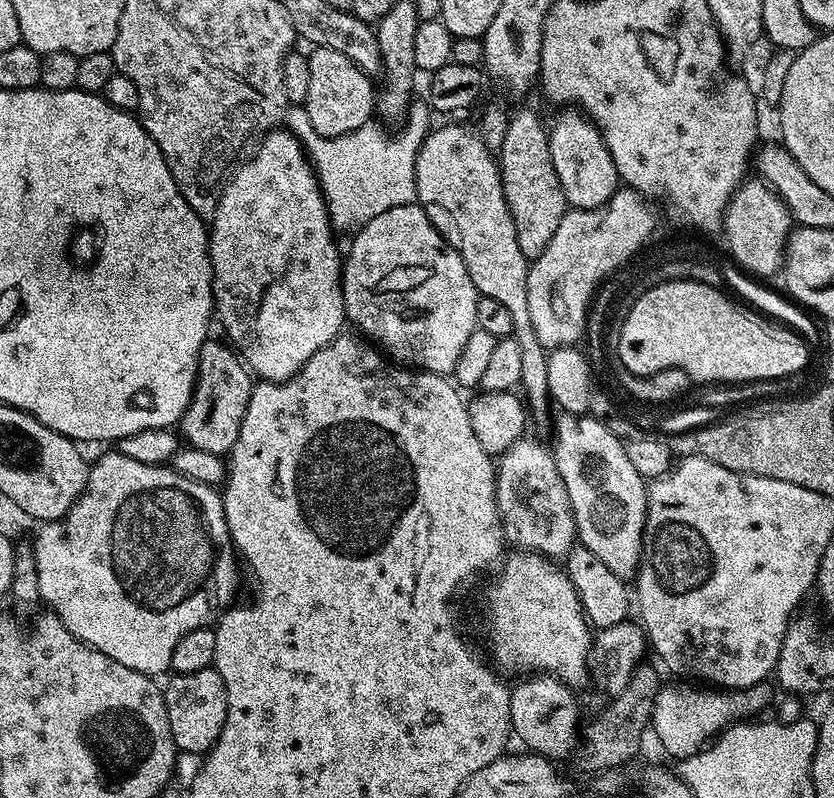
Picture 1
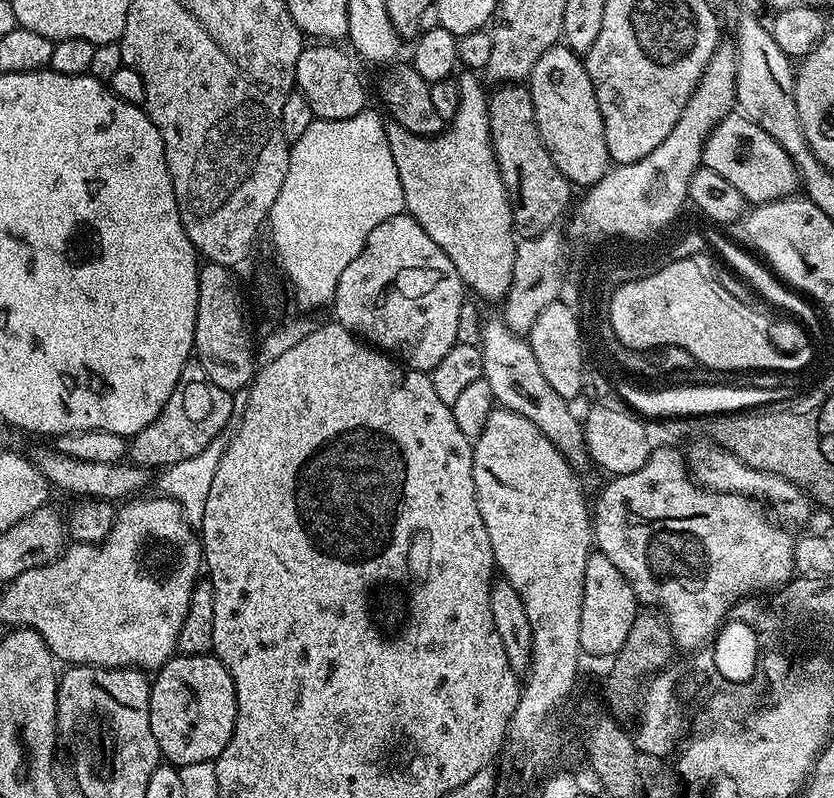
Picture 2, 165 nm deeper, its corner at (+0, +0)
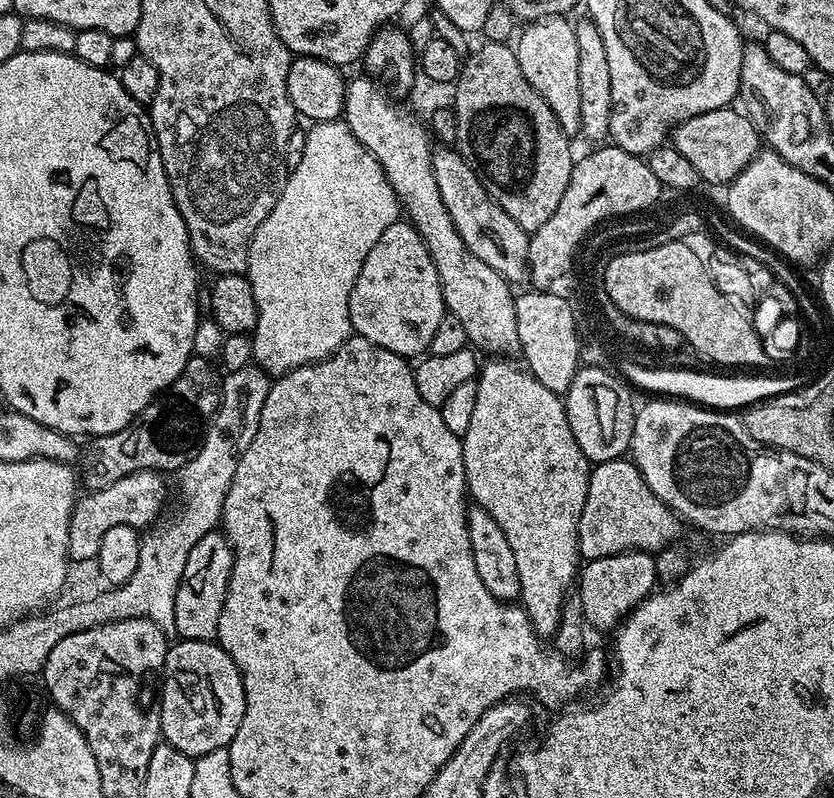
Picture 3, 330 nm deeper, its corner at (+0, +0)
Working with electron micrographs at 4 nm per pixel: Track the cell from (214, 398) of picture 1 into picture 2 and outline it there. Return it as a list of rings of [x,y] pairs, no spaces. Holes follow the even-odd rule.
[[[190,362],[178,378],[174,394],[166,398],[166,406],[162,406],[158,418],[154,418],[154,422],[150,422],[150,426],[143,428],[137,436],[131,437],[128,445],[131,463],[139,468],[163,470],[174,462],[194,458],[194,454],[206,450],[206,446],[225,431],[228,419],[234,416],[232,398],[233,393],[216,386],[200,364]]]

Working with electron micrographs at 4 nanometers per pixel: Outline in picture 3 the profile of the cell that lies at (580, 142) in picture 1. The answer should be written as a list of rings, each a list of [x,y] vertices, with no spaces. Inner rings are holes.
[[[559,15],[525,23],[515,37],[514,51],[522,74],[526,74],[526,82],[530,82],[530,86],[542,94],[546,106],[554,110],[554,118],[558,118],[562,130],[579,133],[582,97],[578,91],[578,38],[573,21]]]

